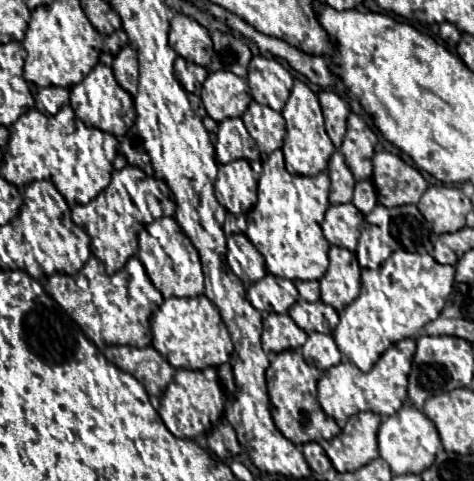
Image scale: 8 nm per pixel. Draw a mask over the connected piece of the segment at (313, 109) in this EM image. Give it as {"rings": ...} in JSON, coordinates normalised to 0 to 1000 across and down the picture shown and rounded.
{"rings":[[[624,166],[612,191],[612,204],[595,229],[595,241],[603,249],[603,287],[599,287],[595,316],[603,328],[608,358],[629,362],[629,366],[667,366],[684,358],[709,308],[684,270],[684,245],[671,216],[671,200],[641,170]]]}

